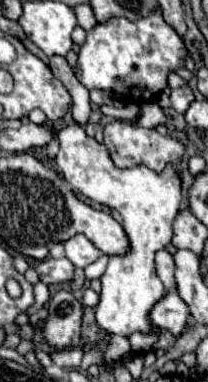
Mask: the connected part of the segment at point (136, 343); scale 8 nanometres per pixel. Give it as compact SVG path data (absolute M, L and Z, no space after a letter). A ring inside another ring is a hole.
M155 328L151 334L139 334L139 332L135 332L135 334L127 336L129 338L129 344L131 344L131 352L133 354L151 352L153 350L153 344L159 340L159 334L161 334L161 330Z

